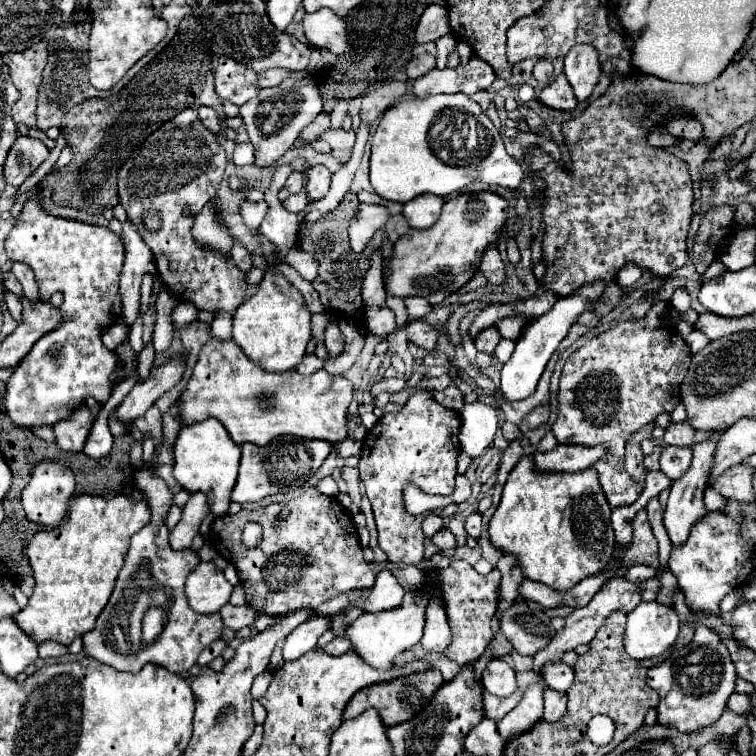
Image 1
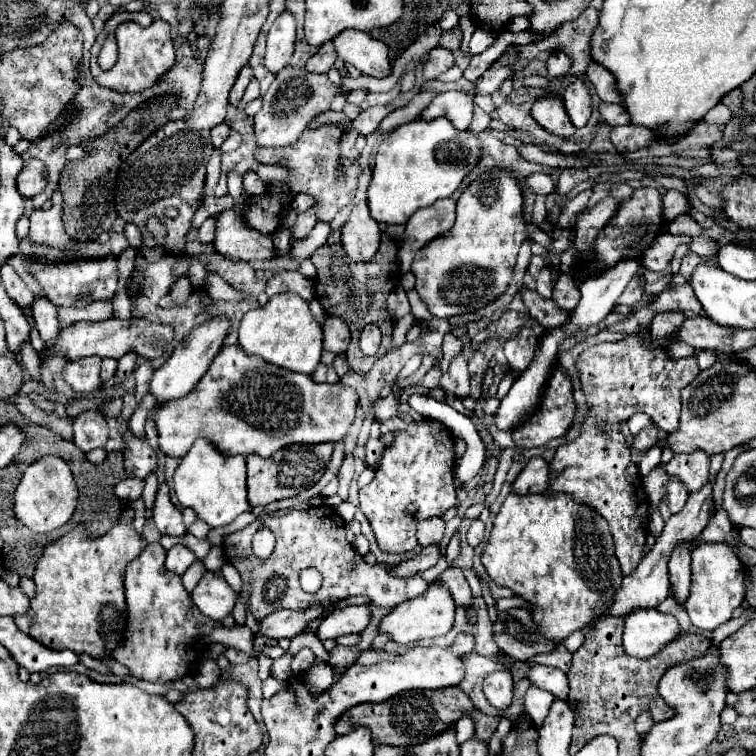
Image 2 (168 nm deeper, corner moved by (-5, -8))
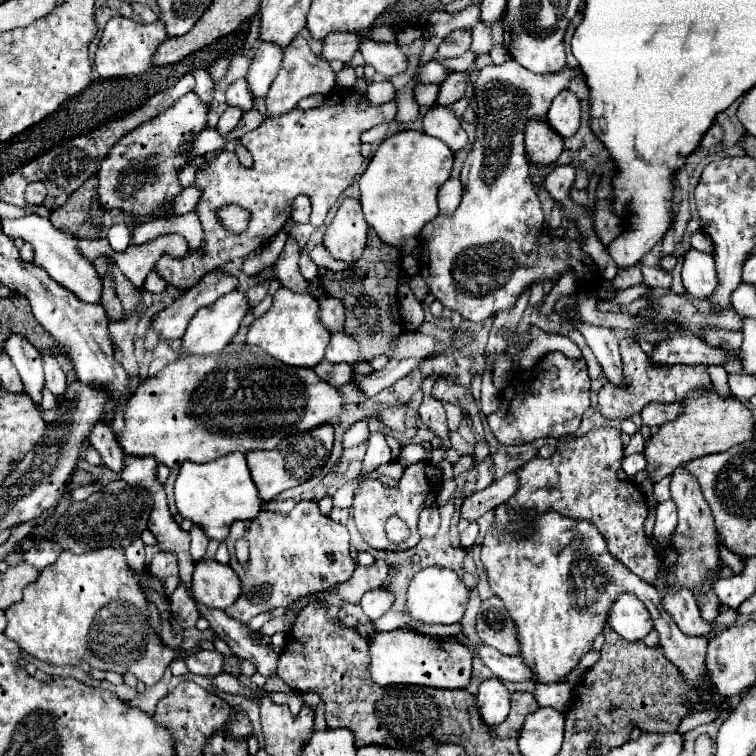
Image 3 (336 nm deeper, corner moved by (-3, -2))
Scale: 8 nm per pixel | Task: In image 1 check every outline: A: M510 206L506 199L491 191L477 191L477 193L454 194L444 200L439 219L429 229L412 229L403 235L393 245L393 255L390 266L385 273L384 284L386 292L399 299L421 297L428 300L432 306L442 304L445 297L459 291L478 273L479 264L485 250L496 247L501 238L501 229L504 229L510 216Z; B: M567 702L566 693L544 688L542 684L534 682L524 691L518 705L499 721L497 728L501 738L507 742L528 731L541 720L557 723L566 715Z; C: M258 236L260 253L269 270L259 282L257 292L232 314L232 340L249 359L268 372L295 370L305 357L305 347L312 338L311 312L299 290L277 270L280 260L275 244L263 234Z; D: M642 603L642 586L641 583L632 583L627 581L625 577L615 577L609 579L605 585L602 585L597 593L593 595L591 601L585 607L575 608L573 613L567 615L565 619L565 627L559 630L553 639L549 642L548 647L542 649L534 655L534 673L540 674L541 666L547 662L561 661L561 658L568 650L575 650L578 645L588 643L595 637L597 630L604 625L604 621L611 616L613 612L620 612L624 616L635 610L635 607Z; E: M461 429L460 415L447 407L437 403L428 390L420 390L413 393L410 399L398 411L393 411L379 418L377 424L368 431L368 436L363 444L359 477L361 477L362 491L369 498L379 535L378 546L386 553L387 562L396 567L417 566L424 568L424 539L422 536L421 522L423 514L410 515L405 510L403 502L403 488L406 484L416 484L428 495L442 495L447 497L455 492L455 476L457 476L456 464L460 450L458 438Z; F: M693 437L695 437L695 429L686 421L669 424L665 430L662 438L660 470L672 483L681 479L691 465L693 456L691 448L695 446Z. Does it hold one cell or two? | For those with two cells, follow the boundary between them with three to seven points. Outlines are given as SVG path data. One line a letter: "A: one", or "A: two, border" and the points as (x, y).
A: one
B: two, border (544, 688), (543, 704), (542, 719)
C: one
D: one
E: one
F: two, border (662, 445), (687, 446), (690, 449)

